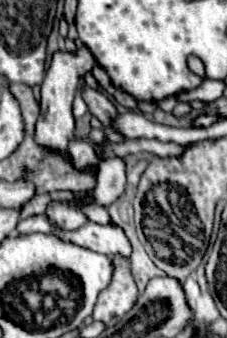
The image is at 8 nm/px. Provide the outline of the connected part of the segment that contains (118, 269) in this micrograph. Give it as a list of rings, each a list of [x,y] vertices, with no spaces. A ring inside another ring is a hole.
[[[111,256],[113,264],[115,264],[115,274],[111,284],[99,294],[95,310],[93,310],[93,318],[101,320],[101,322],[109,322],[111,318],[119,318],[125,316],[125,312],[129,312],[129,308],[133,308],[133,304],[137,302],[137,286],[133,282],[131,270],[129,270],[129,262],[123,256]]]

